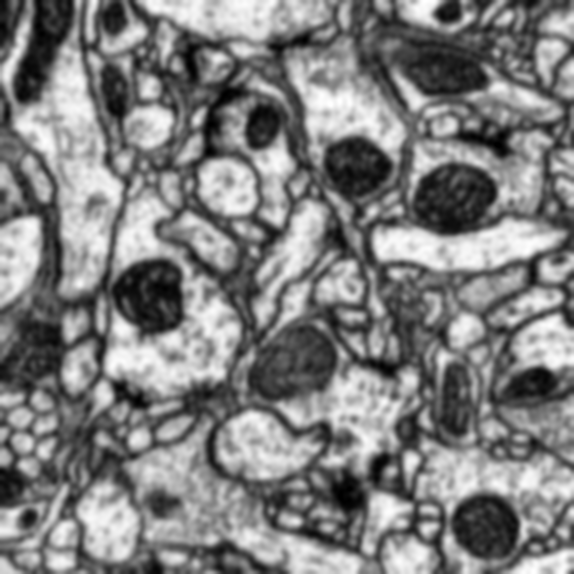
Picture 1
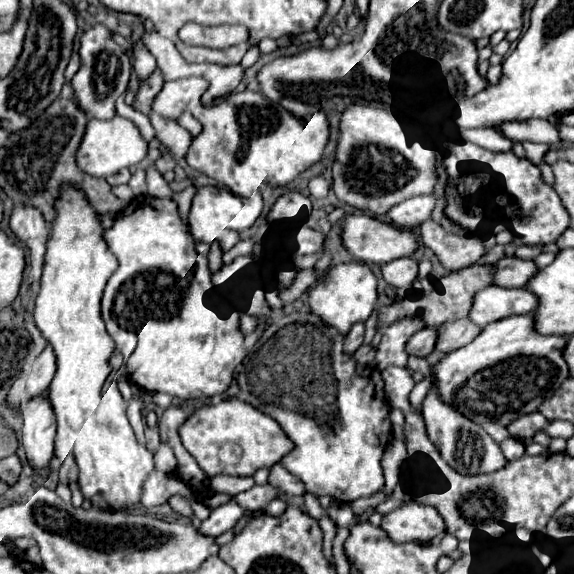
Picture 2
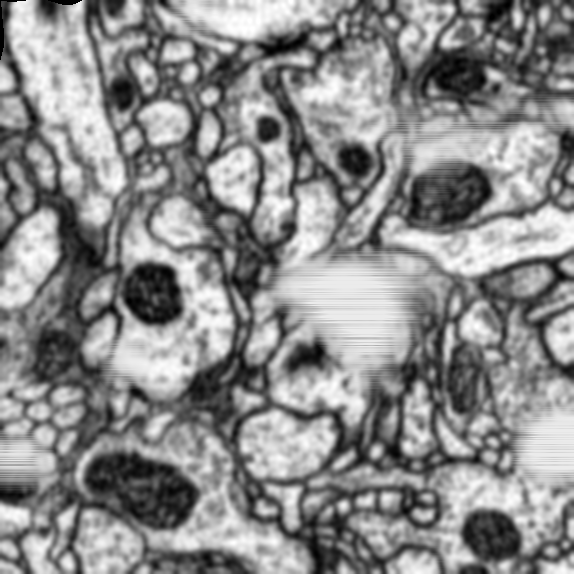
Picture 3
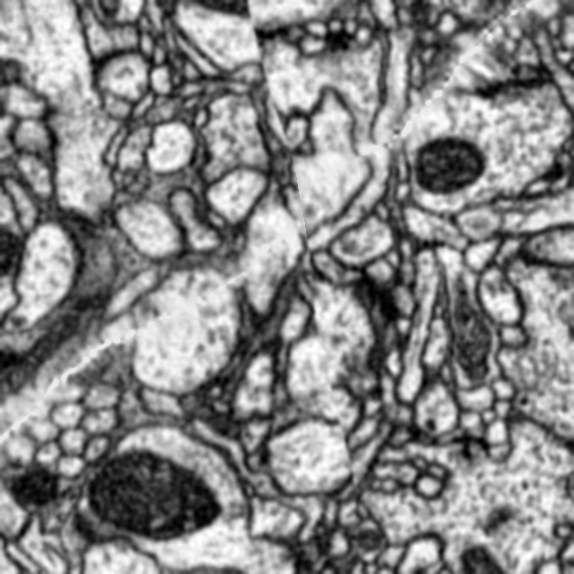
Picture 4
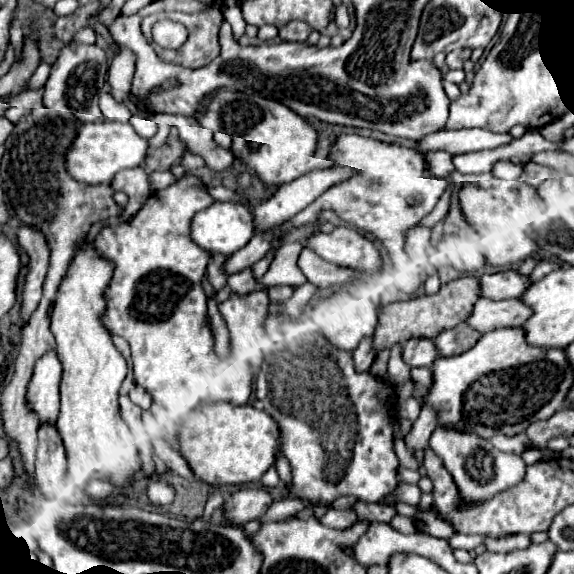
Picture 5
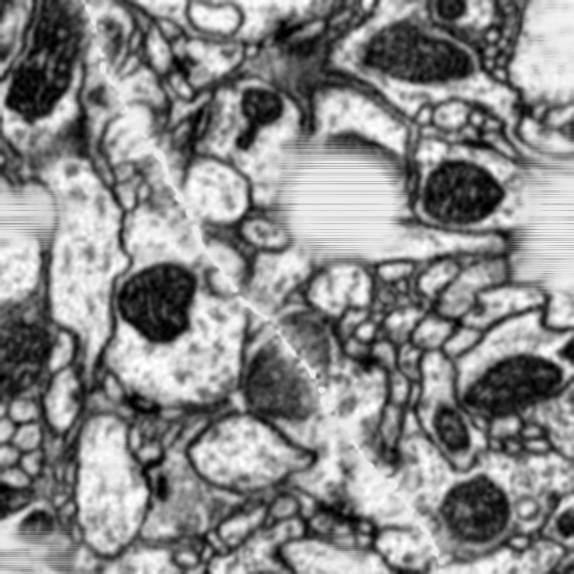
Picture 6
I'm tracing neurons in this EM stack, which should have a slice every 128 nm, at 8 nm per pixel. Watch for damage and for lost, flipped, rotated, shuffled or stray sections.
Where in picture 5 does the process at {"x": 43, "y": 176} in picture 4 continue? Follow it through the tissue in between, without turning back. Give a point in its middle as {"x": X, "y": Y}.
{"x": 34, "y": 243}

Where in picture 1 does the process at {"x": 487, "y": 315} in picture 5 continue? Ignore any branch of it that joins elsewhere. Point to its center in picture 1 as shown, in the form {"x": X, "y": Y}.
{"x": 539, "y": 300}

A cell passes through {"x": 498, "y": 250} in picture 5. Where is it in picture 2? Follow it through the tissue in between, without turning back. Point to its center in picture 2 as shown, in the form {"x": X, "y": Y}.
{"x": 454, "y": 253}

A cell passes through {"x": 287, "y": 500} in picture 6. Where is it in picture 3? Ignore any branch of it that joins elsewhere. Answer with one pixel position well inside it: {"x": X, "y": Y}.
{"x": 314, "y": 502}

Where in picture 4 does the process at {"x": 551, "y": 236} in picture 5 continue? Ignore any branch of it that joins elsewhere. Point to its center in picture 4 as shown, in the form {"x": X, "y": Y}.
{"x": 478, "y": 147}

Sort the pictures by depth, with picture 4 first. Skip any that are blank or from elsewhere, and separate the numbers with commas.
4, 3, 1, 6, 2, 5

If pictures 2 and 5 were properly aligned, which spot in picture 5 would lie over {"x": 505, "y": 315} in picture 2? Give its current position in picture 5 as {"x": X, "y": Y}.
{"x": 520, "y": 320}

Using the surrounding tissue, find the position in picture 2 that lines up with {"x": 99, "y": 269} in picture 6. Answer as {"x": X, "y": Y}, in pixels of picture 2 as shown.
{"x": 88, "y": 272}

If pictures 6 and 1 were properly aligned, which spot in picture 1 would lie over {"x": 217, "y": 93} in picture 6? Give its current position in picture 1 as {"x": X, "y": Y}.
{"x": 221, "y": 99}

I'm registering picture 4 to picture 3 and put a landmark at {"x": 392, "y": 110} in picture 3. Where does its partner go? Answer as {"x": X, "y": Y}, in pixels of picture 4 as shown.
{"x": 381, "y": 99}

